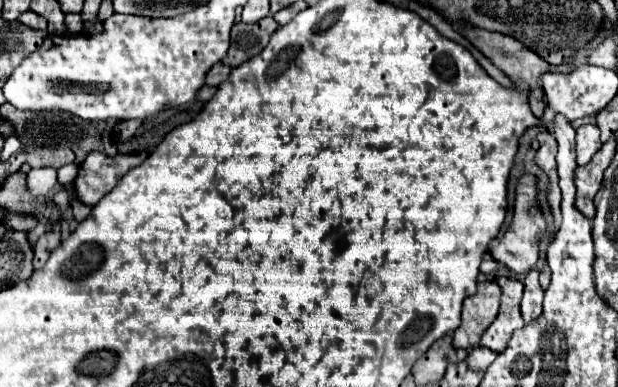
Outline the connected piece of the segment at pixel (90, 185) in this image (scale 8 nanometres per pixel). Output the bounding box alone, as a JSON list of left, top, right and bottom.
[75,150,147,206]

